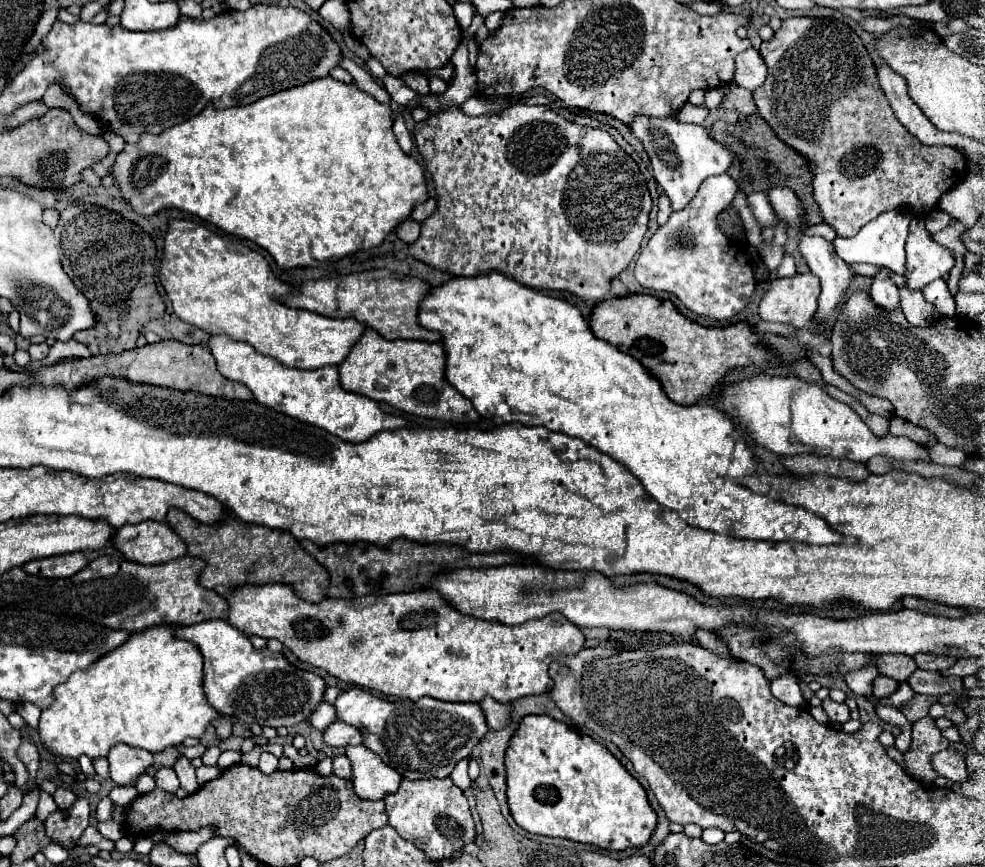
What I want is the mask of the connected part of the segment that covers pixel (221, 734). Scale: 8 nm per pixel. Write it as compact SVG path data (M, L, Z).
M218 717L212 721L212 727L216 729L216 735L219 739L224 740L232 734L232 720L229 717Z

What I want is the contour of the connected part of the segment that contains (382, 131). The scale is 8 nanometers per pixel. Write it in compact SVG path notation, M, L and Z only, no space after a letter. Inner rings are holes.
M322 77L316 81L308 81L306 85L298 85L292 89L284 89L280 93L272 93L252 105L230 107L230 109L222 109L222 111L208 105L208 109L204 109L202 113L194 115L192 119L188 119L172 129L166 129L160 135L144 133L144 139L140 139L138 145L124 147L124 151L116 157L116 163L110 173L116 177L116 183L120 185L122 195L130 201L134 211L144 217L158 213L162 207L176 207L186 213L198 215L204 221L208 221L232 235L254 241L256 245L266 249L276 259L280 269L318 267L324 261L342 259L346 255L358 253L360 249L368 251L372 247L378 247L386 239L386 235L392 233L400 225L400 221L406 221L410 217L412 209L418 203L424 203L428 199L428 185L426 185L424 169L416 159L412 159L408 153L404 153L400 149L400 145L394 137L394 131L392 131L392 123L394 123L394 119L392 119L390 105L378 103L372 95L358 89L354 83L346 85L332 77Z

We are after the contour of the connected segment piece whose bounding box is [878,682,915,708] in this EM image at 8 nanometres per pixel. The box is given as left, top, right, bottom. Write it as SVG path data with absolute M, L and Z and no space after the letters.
M899 683L899 687L894 694L890 697L881 699L878 704L881 706L889 705L898 708L900 705L904 706L915 695L914 691L910 688L908 683Z

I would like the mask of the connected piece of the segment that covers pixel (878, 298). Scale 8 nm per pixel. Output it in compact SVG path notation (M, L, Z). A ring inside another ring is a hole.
M884 269L874 277L874 283L870 287L870 297L876 303L876 307L884 311L896 311L900 307L900 297L898 297L898 287L888 279L890 271Z

